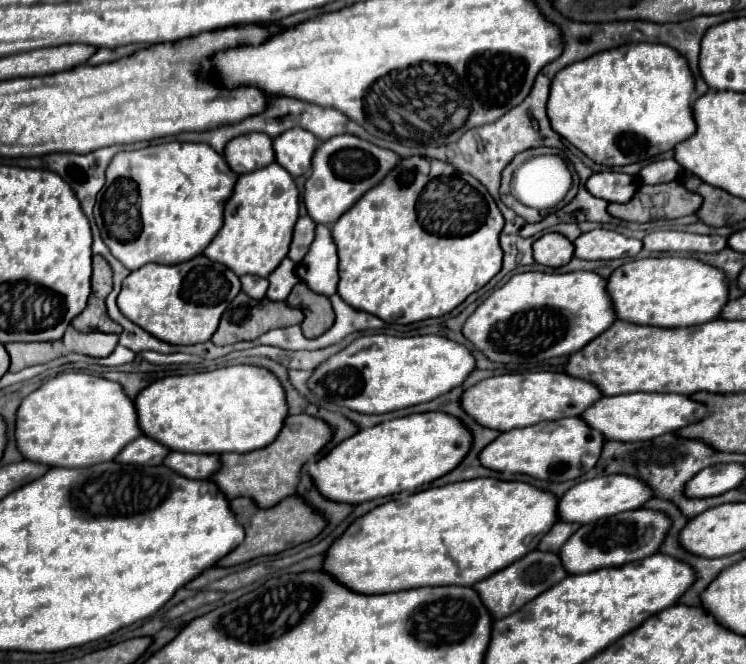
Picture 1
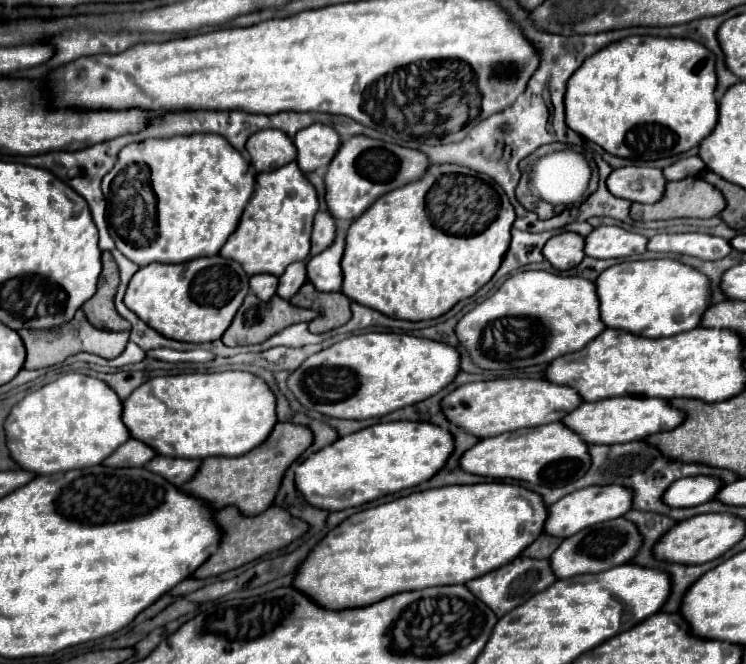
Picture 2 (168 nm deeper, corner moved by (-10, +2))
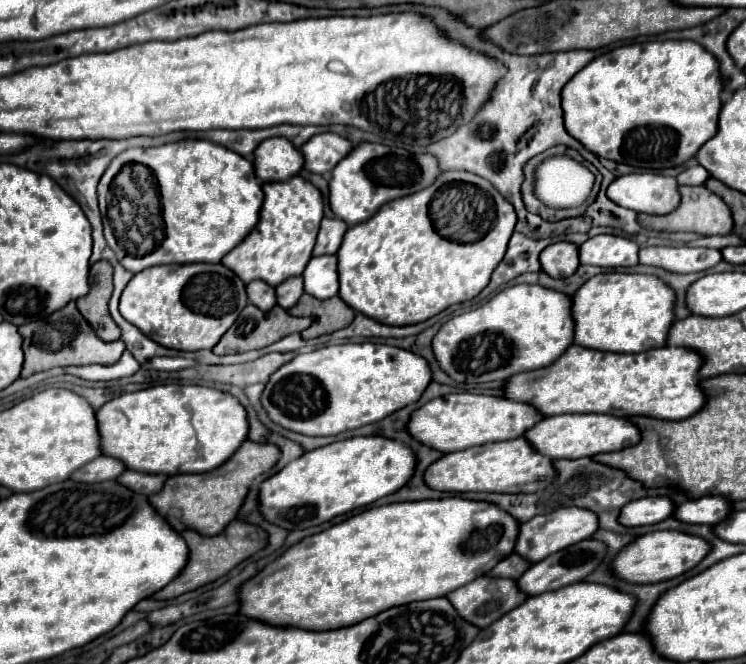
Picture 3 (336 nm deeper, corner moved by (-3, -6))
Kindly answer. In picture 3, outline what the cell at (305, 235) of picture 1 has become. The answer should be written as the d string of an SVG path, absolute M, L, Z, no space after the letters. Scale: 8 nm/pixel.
M323 218L321 220L321 230L313 248L313 256L323 256L323 254L335 254L341 246L343 234L347 230L347 224L339 218Z

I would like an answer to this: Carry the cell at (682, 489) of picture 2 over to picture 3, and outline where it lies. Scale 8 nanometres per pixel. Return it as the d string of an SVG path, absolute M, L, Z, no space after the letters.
M655 496L655 498L643 498L629 502L623 508L623 522L625 526L645 526L645 524L657 524L665 518L669 518L675 512L675 502L669 496Z

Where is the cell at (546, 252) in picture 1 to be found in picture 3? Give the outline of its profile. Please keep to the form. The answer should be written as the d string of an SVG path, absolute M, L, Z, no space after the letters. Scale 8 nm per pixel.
M571 242L549 244L539 256L539 260L541 260L543 272L547 272L551 278L567 278L579 266L577 246Z

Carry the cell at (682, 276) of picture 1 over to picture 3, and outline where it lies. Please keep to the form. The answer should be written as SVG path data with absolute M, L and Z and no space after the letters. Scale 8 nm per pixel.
M597 274L573 294L575 344L625 354L661 348L675 322L675 298L675 290L653 274Z

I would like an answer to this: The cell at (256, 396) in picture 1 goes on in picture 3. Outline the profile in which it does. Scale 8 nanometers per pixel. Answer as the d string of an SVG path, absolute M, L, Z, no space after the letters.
M165 384L151 386L139 392L123 394L103 404L97 410L97 426L103 442L103 454L115 456L125 462L131 470L143 470L149 474L187 474L187 472L209 472L219 464L227 462L235 450L239 450L241 442L249 436L249 420L247 410L241 402L229 392L221 392L209 386L181 386L181 384Z

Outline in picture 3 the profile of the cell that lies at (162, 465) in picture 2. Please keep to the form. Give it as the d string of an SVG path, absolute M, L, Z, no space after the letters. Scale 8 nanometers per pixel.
M125 470L119 476L119 482L123 482L123 486L139 492L139 494L157 494L163 488L163 482L167 480L165 474L145 474L145 472L137 472L137 470Z

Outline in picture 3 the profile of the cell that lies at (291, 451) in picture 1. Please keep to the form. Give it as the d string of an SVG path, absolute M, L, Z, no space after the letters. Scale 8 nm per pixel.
M243 442L241 448L219 468L203 474L177 474L167 478L163 490L153 494L149 500L161 516L165 516L171 526L179 532L193 528L205 536L221 534L239 514L253 480L271 470L281 456L279 446L269 442Z

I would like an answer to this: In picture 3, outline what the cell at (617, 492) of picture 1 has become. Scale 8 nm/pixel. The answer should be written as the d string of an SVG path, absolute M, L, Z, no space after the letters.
M567 506L561 510L553 510L551 514L541 514L539 518L531 518L529 522L523 522L519 528L519 538L517 538L517 554L525 556L529 562L539 562L547 558L549 554L555 554L583 538L589 538L597 532L599 528L599 516L593 510L579 508L579 506Z

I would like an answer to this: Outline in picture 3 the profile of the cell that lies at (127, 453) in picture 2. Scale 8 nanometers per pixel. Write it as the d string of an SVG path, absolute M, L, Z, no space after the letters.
M99 456L93 462L89 462L87 466L79 468L71 478L77 482L105 482L105 480L115 480L119 478L123 472L127 470L127 466L113 456Z

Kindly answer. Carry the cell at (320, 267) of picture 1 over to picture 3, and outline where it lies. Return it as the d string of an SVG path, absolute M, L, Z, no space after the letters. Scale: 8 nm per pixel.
M317 256L311 258L305 272L305 292L315 296L317 300L327 300L337 296L339 280L337 280L337 258L335 256Z

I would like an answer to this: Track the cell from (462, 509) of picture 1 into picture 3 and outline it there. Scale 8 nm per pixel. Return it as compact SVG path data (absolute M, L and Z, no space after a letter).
M457 496L377 506L303 538L283 556L267 564L255 578L241 586L241 610L243 614L251 614L251 618L263 618L263 622L295 622L307 630L351 626L391 606L447 596L451 590L479 578L479 574L487 574L497 562L513 554L519 526L511 514L491 502Z

